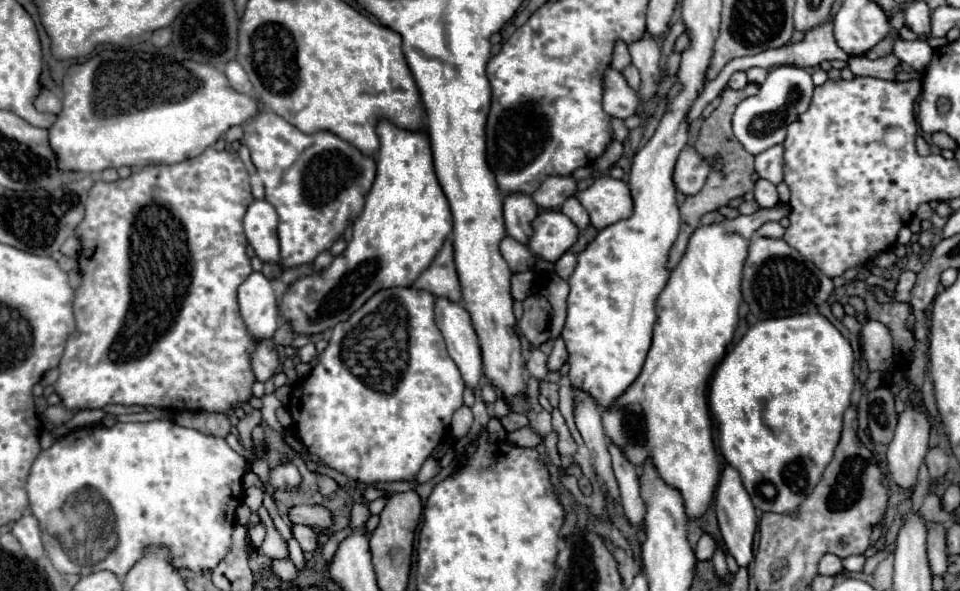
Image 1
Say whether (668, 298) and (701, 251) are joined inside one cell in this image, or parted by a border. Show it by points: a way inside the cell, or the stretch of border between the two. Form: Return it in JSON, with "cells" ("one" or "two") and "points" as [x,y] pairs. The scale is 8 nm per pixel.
{"cells":"one","points":[[679,270]]}

